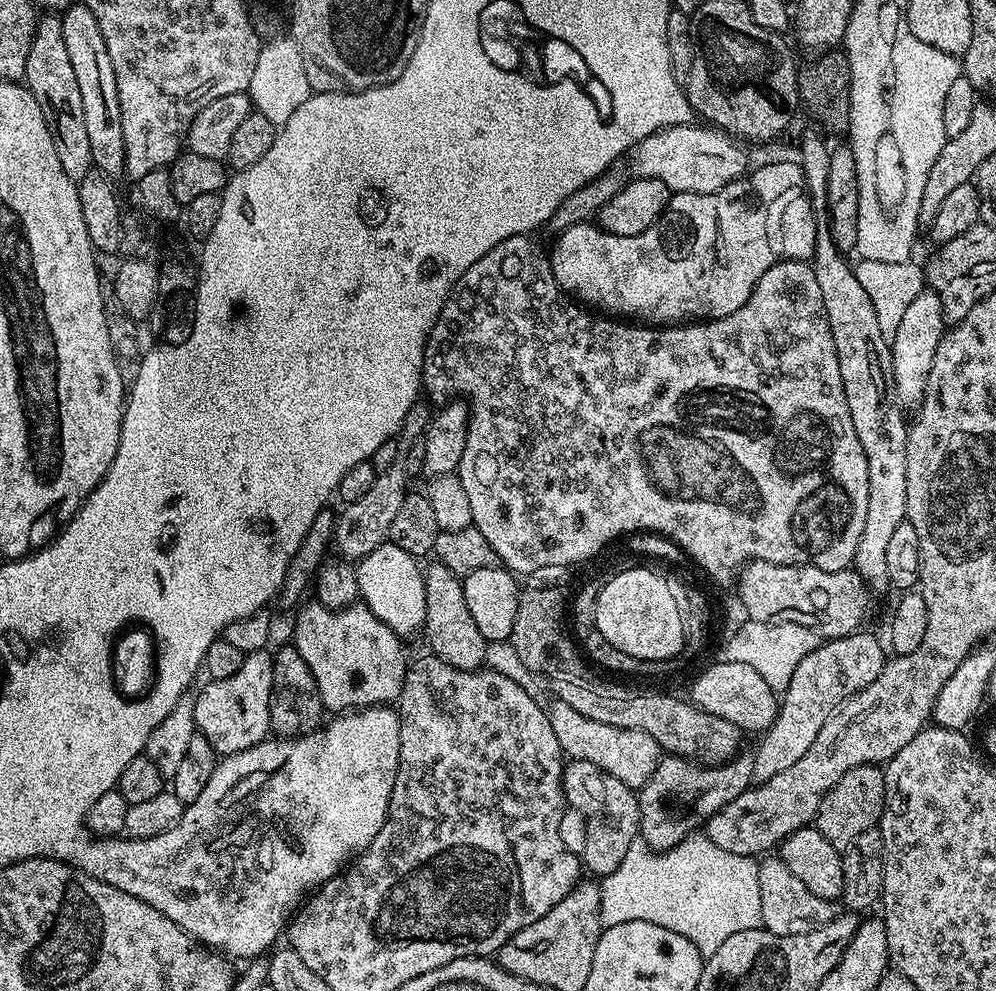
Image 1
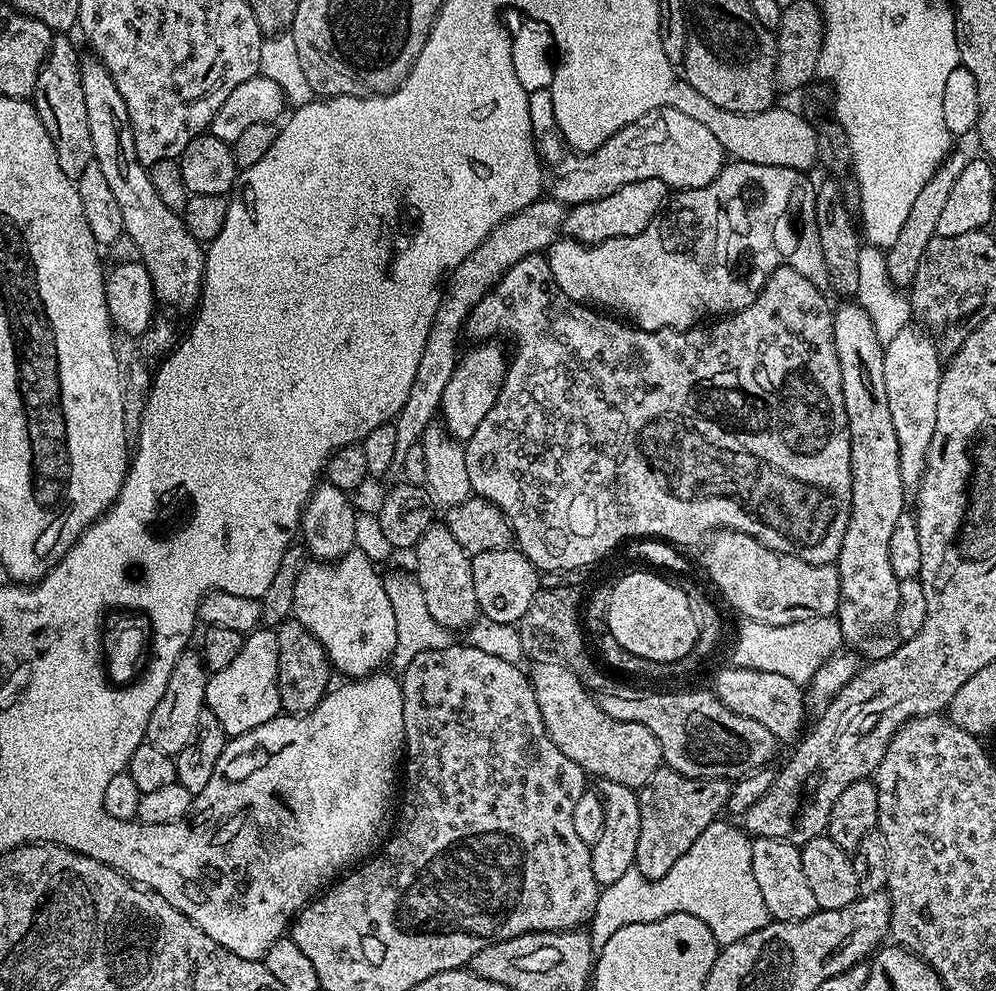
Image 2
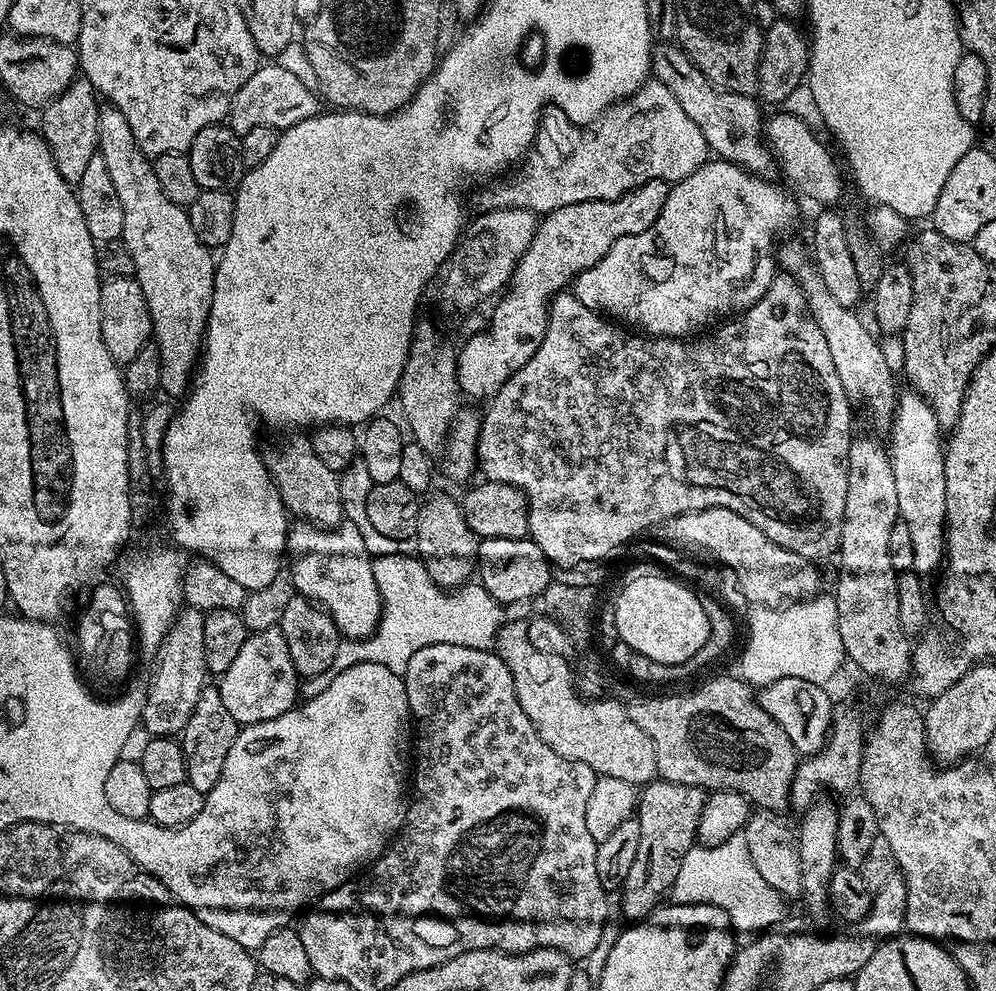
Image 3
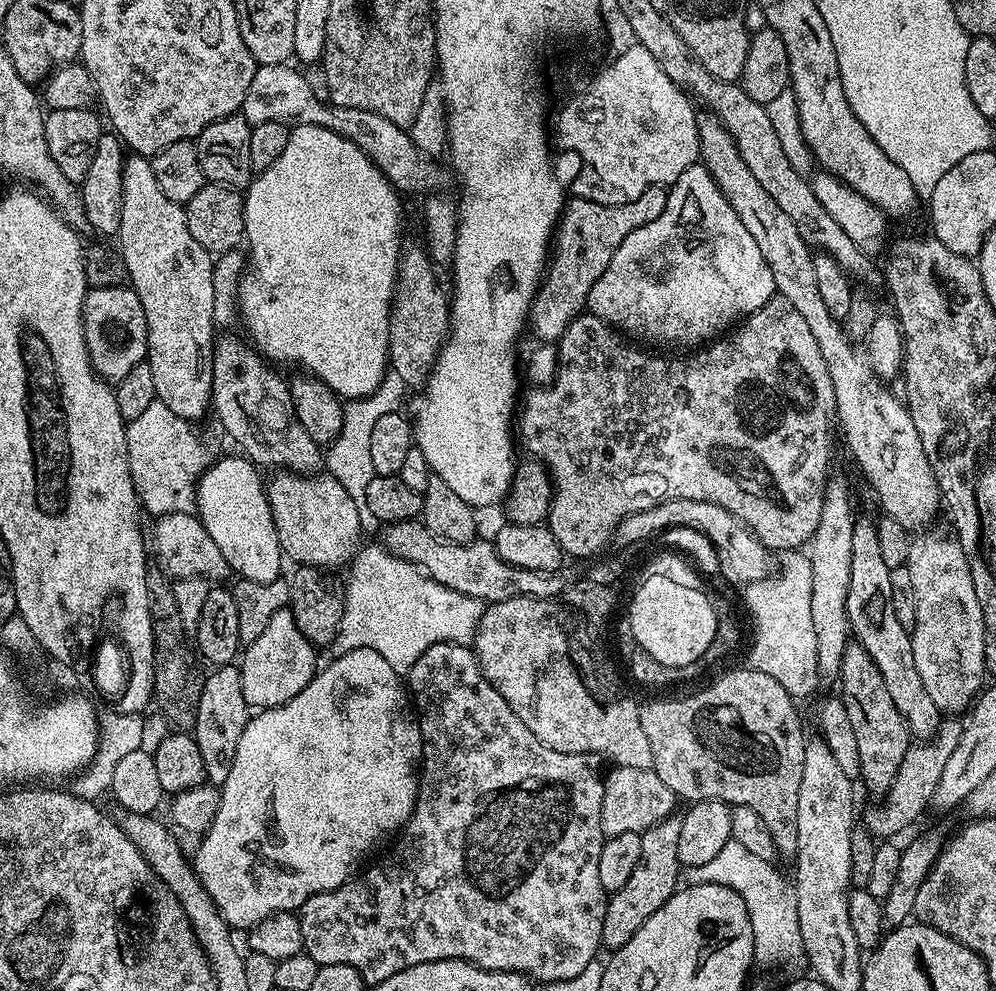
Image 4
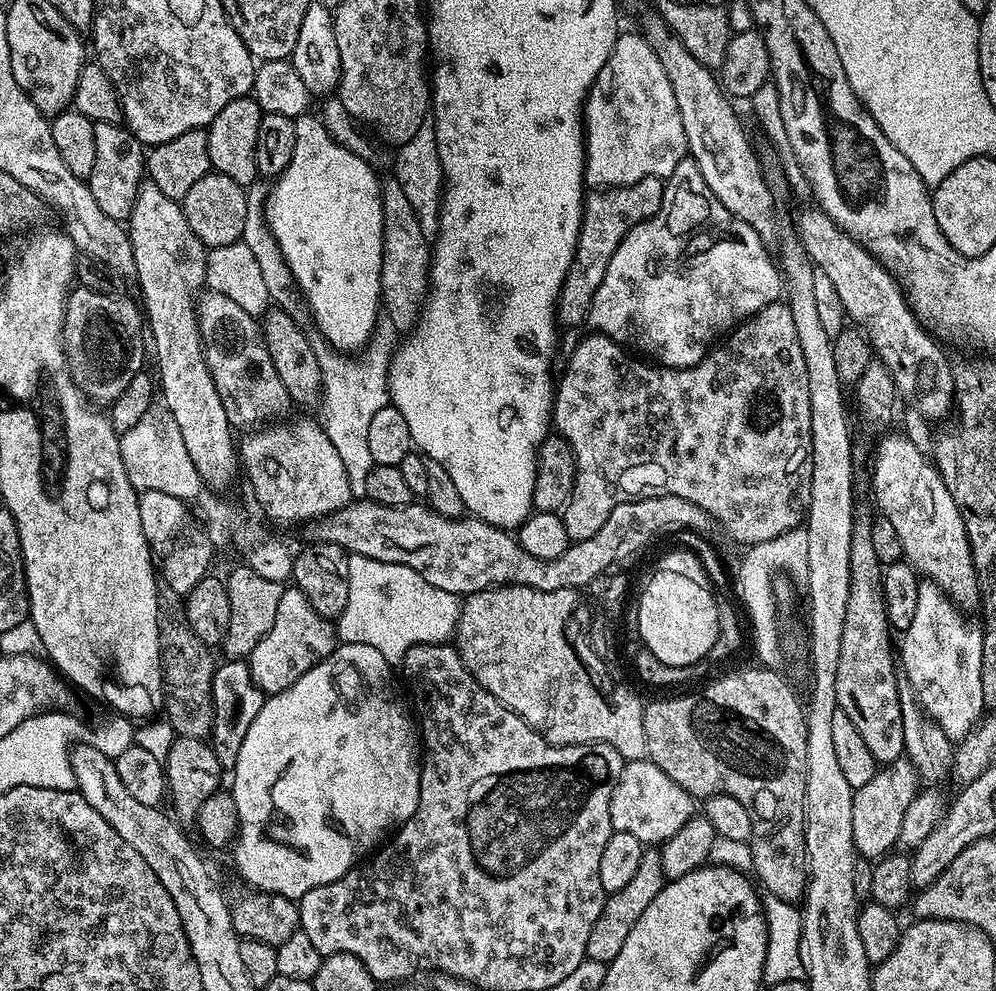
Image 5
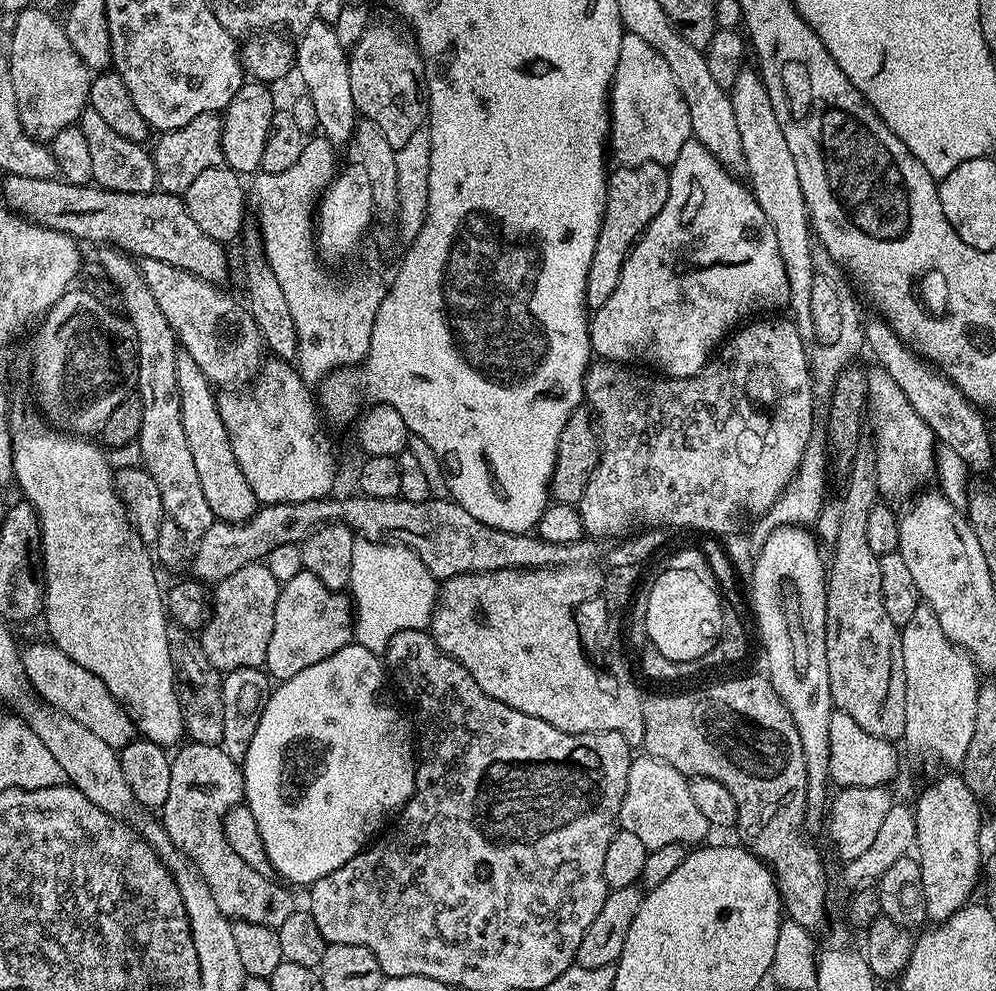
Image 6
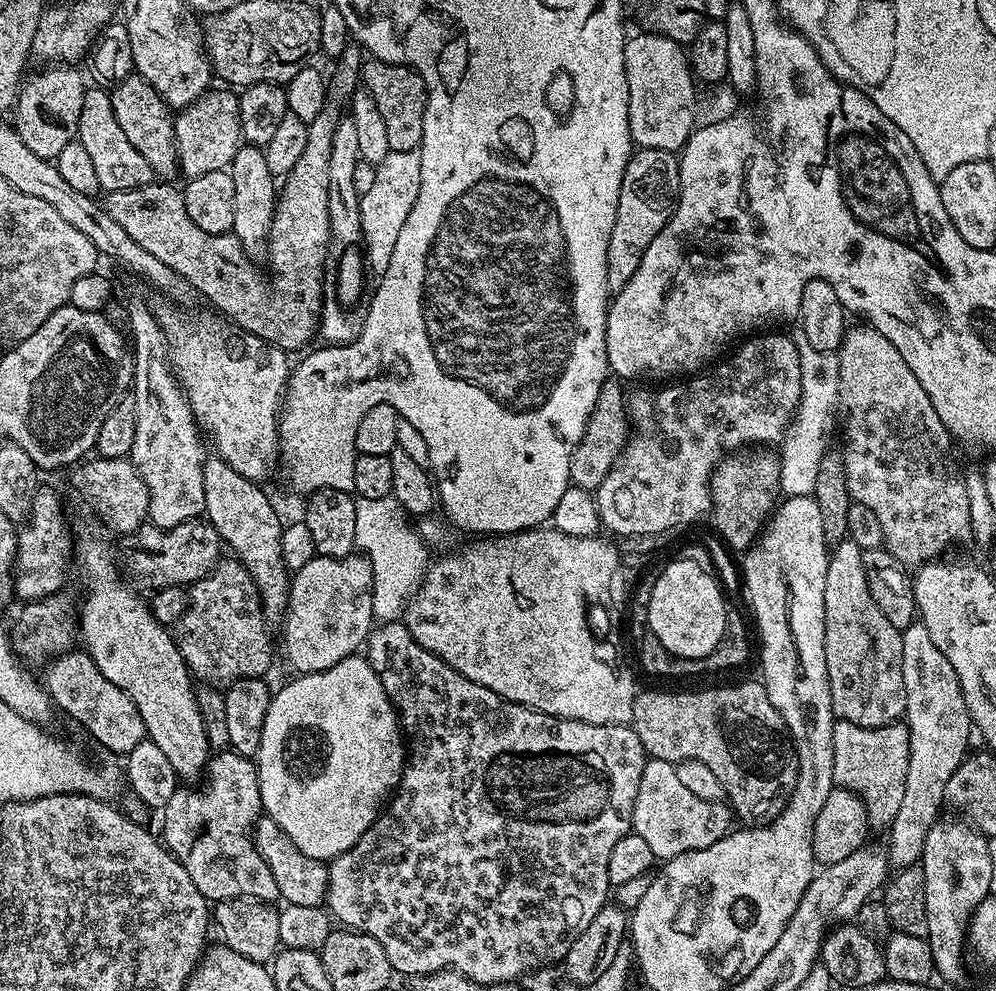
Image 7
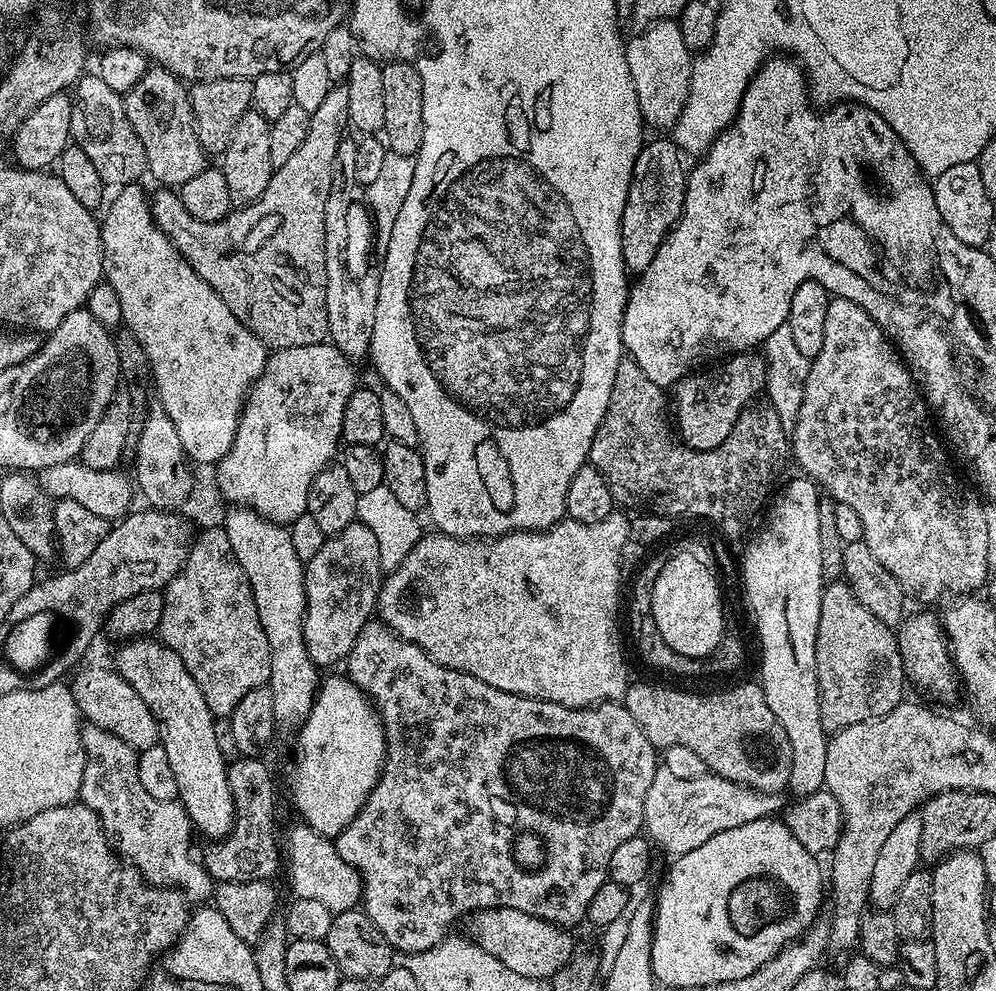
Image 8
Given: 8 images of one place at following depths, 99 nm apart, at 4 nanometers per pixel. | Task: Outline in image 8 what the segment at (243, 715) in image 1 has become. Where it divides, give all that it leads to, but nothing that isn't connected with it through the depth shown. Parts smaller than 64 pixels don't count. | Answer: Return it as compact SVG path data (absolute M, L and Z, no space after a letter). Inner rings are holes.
M354 523L325 539L322 550L306 562L304 589L304 637L306 650L317 666L336 664L345 659L354 646L362 626L373 619L380 593L382 569L378 542L370 526Z

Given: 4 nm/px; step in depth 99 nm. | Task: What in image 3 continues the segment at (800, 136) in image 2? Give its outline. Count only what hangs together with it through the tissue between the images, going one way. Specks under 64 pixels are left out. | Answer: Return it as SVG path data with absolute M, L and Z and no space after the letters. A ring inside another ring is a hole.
M783 110L777 116L767 117L763 125L764 139L772 151L778 172L785 176L802 195L817 200L820 206L832 206L844 192L844 184L840 181L840 168L828 148L819 140L817 133L798 117Z

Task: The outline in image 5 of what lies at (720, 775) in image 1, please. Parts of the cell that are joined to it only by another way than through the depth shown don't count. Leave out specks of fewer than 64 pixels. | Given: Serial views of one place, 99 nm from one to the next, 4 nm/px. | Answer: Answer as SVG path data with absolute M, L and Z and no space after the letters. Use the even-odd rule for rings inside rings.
M652 846L645 847L642 862L638 866L638 871L634 873L634 878L630 878L629 884L622 886L622 890L611 893L605 899L602 914L598 914L598 922L594 922L594 930L590 930L590 942L586 942L587 959L609 965L614 958L618 958L626 938L630 935L630 930L634 930L638 918L642 918L646 906L650 906L650 902L658 898L665 883L666 877L662 870L659 851Z

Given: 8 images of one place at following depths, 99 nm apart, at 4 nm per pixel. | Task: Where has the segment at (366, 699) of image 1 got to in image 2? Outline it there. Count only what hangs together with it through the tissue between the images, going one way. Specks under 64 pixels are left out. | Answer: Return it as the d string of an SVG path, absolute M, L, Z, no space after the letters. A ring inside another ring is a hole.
M359 550L347 552L340 560L331 562L308 562L294 582L294 606L292 616L326 650L328 661L337 673L344 676L368 676L387 665L392 659L392 651L398 638L394 622L394 606L390 594L386 594L385 577L376 573L377 565Z

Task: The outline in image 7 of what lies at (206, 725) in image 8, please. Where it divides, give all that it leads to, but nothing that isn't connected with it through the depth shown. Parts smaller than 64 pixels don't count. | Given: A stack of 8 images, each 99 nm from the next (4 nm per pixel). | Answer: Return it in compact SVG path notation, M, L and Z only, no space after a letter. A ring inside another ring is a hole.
M92 536L86 537L81 544L79 541L78 564L79 560L80 568L89 580L84 608L82 604L78 612L78 636L88 657L96 663L98 670L102 670L102 674L106 674L106 678L110 678L110 682L114 682L114 686L118 686L130 697L134 706L138 706L138 714L142 714L147 739L152 740L154 746L161 748L162 754L166 754L166 759L169 760L170 766L174 766L177 777L181 781L194 779L207 769L210 747L206 728L199 713L197 689L192 688L193 677L189 673L187 662L182 658L173 633L165 625L157 622L151 607L145 601L143 604L136 597L135 587L127 588L120 581L117 553L116 556L112 553L112 548L106 541L95 540Z

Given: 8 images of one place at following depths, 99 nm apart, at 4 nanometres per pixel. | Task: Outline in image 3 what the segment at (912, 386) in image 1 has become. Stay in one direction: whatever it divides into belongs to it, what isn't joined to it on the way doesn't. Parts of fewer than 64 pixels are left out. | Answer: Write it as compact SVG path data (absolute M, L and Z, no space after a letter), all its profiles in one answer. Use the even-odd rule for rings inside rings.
M914 390L901 391L896 401L896 410L892 414L890 433L890 455L894 470L894 487L898 493L898 510L900 519L906 522L910 530L910 543L914 546L914 569L921 574L927 574L941 567L946 559L946 482L944 478L945 445L942 443L942 429L934 414L932 405L923 400Z

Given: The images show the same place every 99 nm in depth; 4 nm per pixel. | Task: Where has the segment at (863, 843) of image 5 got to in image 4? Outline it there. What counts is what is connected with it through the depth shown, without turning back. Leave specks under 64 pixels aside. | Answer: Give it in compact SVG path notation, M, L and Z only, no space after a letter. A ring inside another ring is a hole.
M948 718L926 746L909 746L902 758L902 766L892 779L892 787L888 789L881 804L876 804L868 813L863 813L862 824L877 838L896 838L903 828L908 828L932 803L932 795L938 786L938 778L942 778L942 770L946 770L946 762L950 754L954 754L954 746L958 746L962 731L959 719Z

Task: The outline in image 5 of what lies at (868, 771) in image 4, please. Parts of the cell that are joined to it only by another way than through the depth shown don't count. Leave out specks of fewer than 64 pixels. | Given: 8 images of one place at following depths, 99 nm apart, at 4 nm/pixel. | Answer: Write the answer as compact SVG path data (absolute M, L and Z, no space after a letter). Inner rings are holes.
M864 506L857 507L856 517L854 518L854 532L850 534L850 598L846 602L846 626L842 626L842 654L838 657L838 682L836 683L836 702L839 711L846 714L846 718L850 718L850 722L854 722L854 726L858 726L858 734L862 734L862 738L866 738L866 746L870 752L874 754L877 765L887 766L893 764L894 761L901 759L905 755L904 739L902 738L902 710L900 709L900 695L898 694L898 660L894 655L894 642L888 637L890 633L890 625L886 618L886 610L884 609L884 595L882 594L882 565L878 558L878 553L874 550L872 539L870 538L870 530L872 529L873 513L870 514L864 509Z

